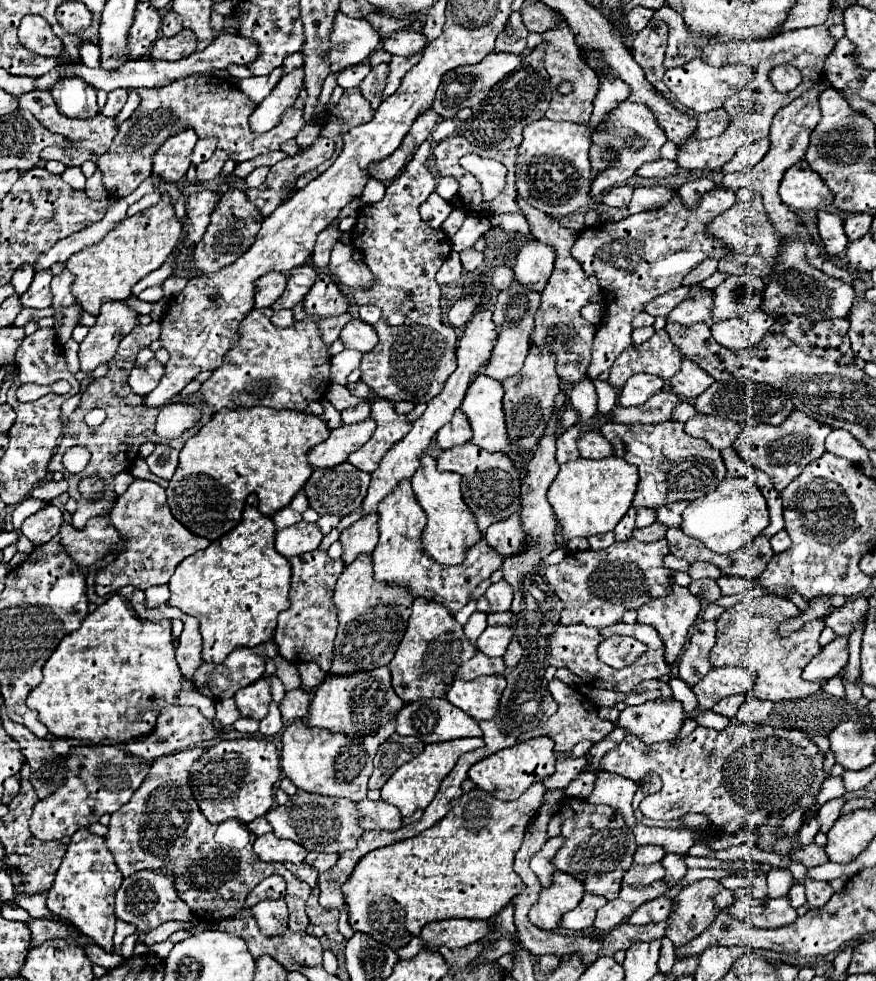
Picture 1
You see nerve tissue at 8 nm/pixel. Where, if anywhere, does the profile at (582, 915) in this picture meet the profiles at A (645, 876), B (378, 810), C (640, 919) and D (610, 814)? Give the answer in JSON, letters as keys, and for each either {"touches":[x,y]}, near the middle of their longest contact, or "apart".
{"A":"apart","B":"apart","C":"apart","D":{"touches":[596,895]}}

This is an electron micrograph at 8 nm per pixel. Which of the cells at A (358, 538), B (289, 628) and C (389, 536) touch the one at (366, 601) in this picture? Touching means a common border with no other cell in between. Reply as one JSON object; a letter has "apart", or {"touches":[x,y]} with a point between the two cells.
{"A":{"touches":[356,559]},"B":{"touches":[336,617]},"C":{"touches":[386,583]}}

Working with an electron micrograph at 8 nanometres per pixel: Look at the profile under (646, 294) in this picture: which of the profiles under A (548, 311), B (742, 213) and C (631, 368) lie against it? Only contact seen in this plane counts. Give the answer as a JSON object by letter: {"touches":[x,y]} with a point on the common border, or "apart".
{"A":{"touches":[581,266]},"B":{"touches":[714,217]},"C":{"touches":[618,355]}}

